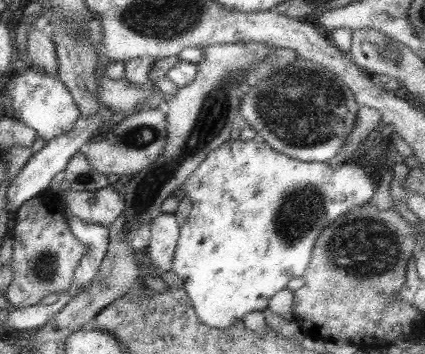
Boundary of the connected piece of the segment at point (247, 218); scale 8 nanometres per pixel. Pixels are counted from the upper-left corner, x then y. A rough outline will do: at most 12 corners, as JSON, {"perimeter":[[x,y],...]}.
{"perimeter":[[228,140],[177,187],[171,269],[226,329],[300,278],[370,169]]}

